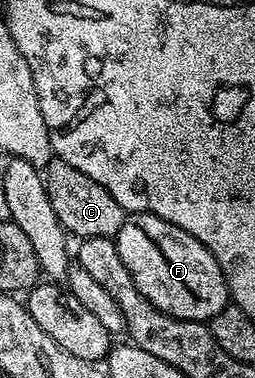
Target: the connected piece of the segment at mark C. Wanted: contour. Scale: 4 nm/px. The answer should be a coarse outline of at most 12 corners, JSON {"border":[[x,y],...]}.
{"border":[[52,157],[41,170],[68,235],[114,238],[125,211],[97,180]]}

